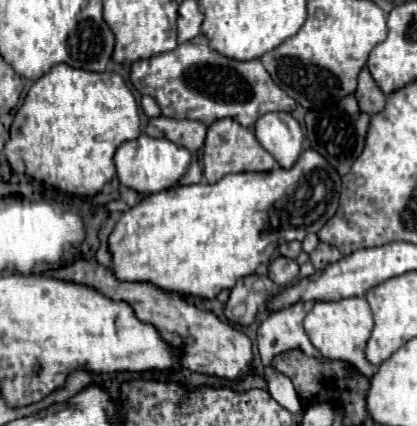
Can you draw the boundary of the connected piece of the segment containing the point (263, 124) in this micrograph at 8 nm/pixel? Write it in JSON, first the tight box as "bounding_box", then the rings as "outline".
{"bounding_box":[255,112,303,168],"outline":[[[267,112],[255,122],[255,136],[261,142],[261,146],[275,156],[281,168],[291,168],[297,160],[297,156],[303,150],[303,130],[301,124],[289,114],[289,112]]]}

